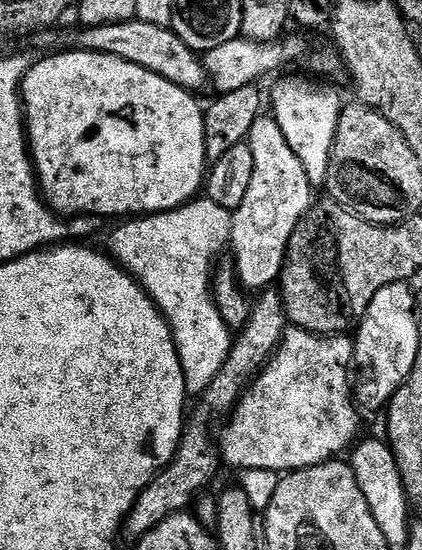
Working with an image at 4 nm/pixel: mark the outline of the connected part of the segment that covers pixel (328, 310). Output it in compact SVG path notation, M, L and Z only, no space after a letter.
M299 226L295 233L291 233L291 241L285 254L285 264L279 280L285 311L294 327L302 327L316 335L344 335L354 326L355 319L345 312L344 305L333 299L332 293L325 288L325 283L317 272L317 251L313 248L313 239L309 236L307 227Z

